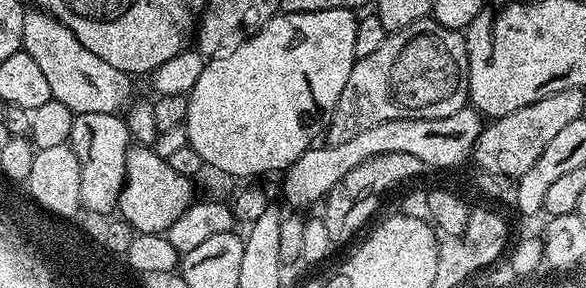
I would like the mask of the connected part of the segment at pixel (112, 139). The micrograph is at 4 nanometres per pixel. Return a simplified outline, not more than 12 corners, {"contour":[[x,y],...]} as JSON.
{"contour":[[75,113],[68,144],[80,203],[120,203],[130,147],[123,115]]}

